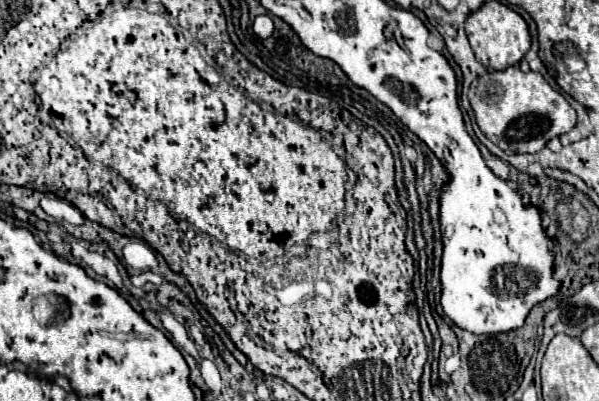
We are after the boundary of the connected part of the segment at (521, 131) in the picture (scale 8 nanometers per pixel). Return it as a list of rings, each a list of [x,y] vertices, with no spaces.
[[[518,65],[504,71],[490,71],[478,77],[468,91],[470,105],[480,131],[506,153],[538,153],[552,137],[564,135],[576,125],[576,111],[536,71],[524,73]]]

